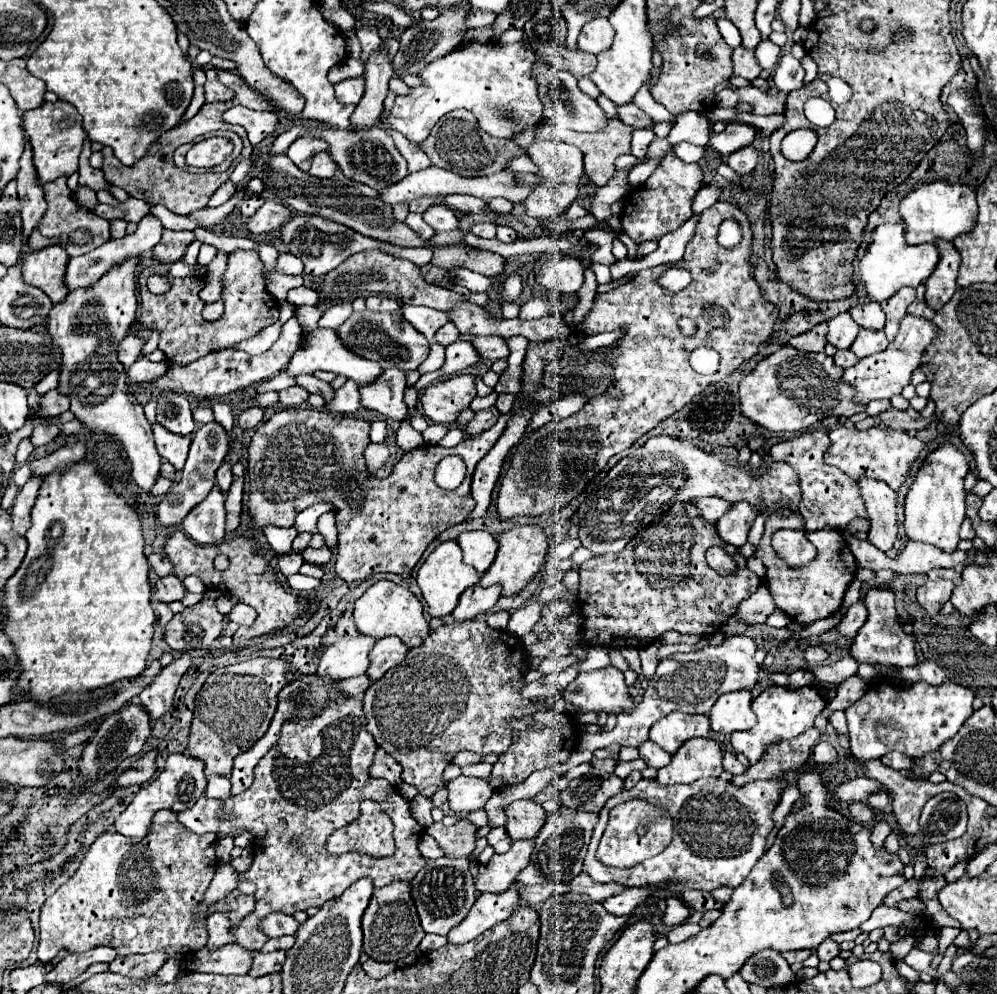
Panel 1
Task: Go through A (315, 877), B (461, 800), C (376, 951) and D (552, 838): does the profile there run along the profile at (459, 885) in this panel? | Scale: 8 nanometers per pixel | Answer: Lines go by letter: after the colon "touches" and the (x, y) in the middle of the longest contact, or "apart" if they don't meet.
A: touches (418, 871)
B: apart
C: touches (416, 909)
D: apart

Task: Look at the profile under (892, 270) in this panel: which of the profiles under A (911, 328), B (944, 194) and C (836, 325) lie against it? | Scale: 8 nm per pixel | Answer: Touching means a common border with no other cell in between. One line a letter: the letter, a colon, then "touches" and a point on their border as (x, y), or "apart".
A: apart
B: touches (907, 240)
C: apart

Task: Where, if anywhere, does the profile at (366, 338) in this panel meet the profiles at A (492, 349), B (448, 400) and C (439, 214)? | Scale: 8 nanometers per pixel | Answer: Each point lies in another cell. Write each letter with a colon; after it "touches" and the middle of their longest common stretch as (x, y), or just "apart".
A: apart
B: apart
C: apart

